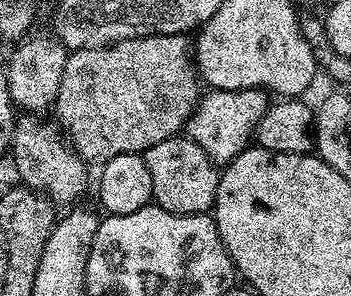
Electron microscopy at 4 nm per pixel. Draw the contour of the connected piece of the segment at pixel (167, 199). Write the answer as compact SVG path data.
M189 135L170 136L164 142L156 142L145 153L148 174L152 174L152 200L159 208L172 214L206 214L214 207L218 189L219 165L190 140Z

